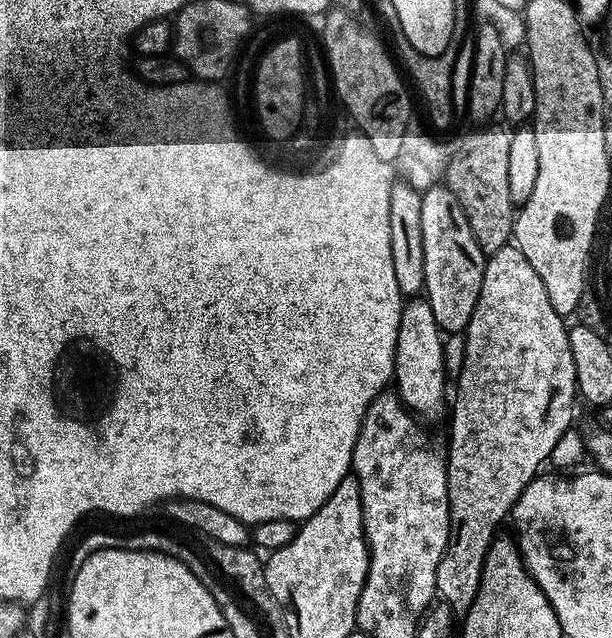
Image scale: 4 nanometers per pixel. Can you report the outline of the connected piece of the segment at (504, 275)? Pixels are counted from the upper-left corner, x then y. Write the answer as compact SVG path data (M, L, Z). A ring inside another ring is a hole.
M505 246L497 252L491 253L487 257L484 266L484 277L482 278L482 290L478 294L478 302L474 306L474 314L470 318L468 327L463 333L464 339L464 365L460 368L460 381L456 384L456 401L451 401L450 416L452 412L452 433L446 439L446 455L448 457L448 513L450 514L450 534L448 535L448 545L438 562L438 574L436 575L436 591L439 599L443 603L451 606L453 613L463 614L470 610L474 598L478 594L478 586L482 578L482 566L486 558L486 550L497 539L500 523L509 519L514 505L526 490L526 486L531 480L535 480L540 468L549 463L549 456L554 446L557 445L562 434L573 427L572 407L578 401L578 389L576 386L576 371L574 370L574 354L570 350L570 338L568 337L569 325L565 317L550 306L550 297L546 294L546 286L542 286L542 278L526 262L526 254L518 250L515 246Z

